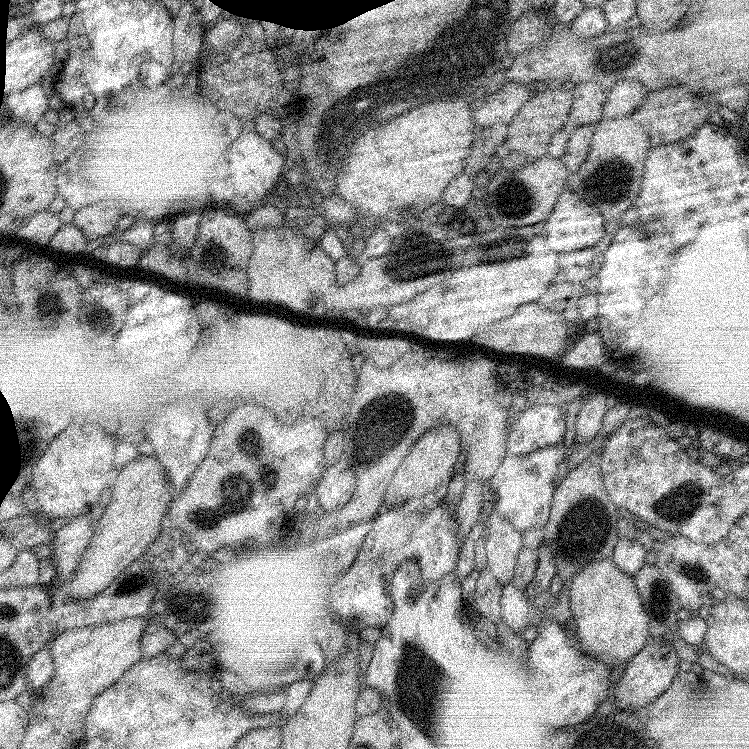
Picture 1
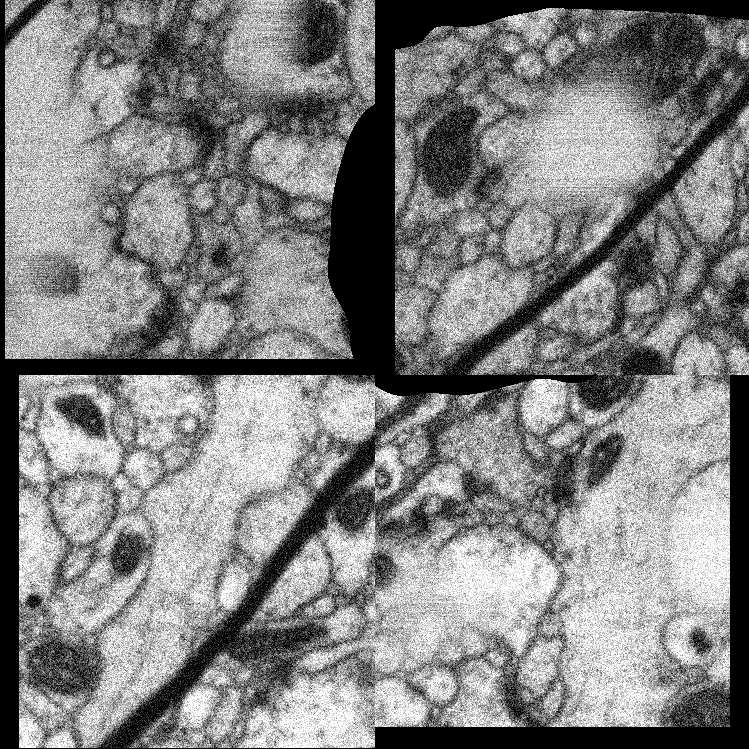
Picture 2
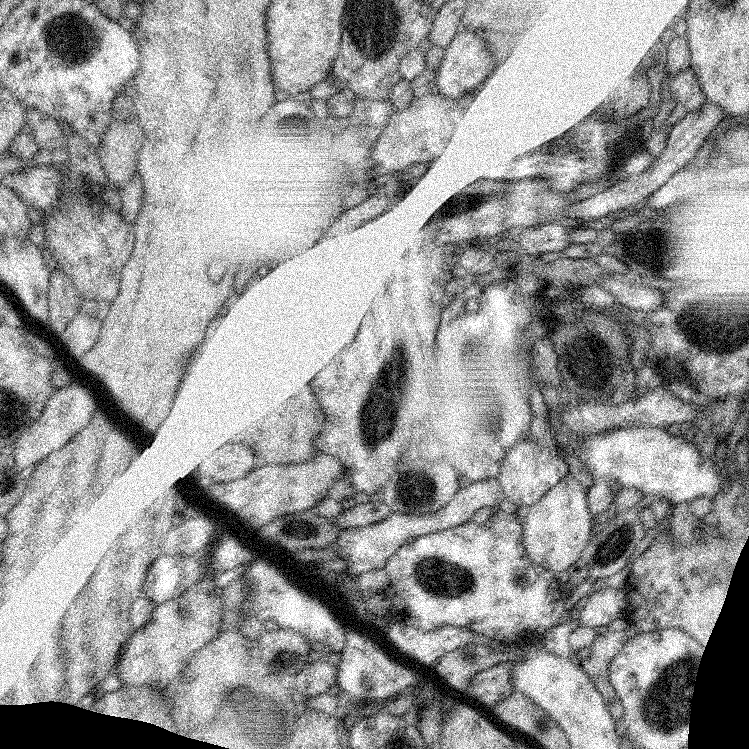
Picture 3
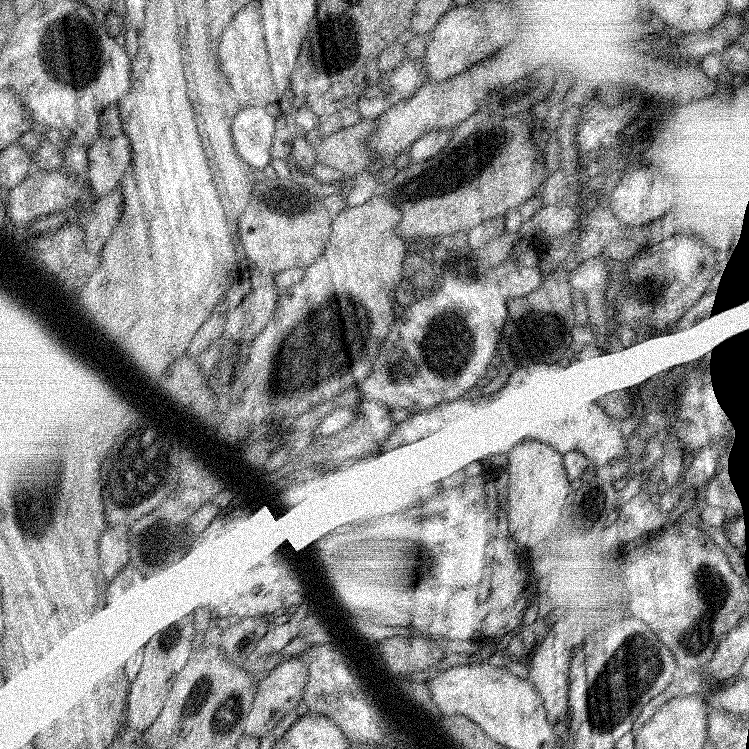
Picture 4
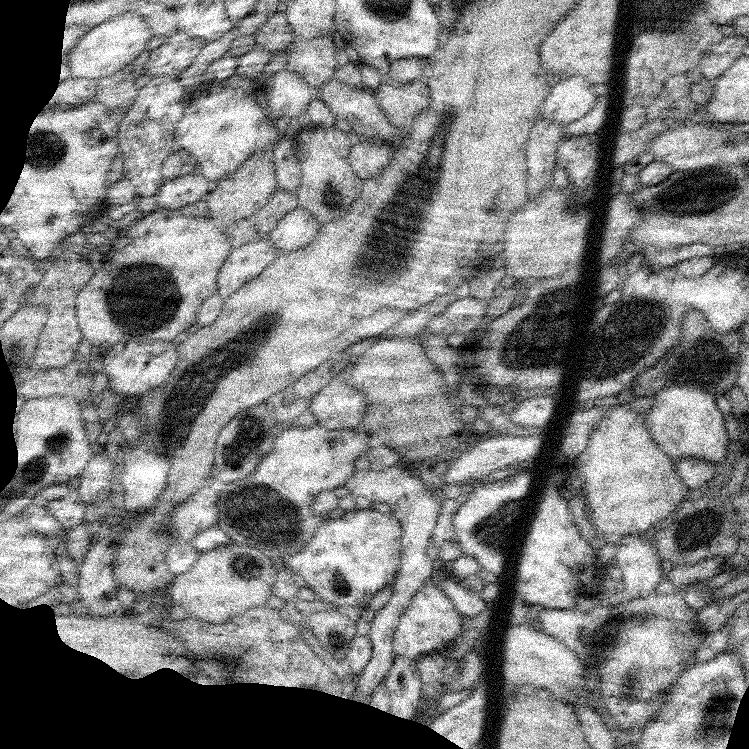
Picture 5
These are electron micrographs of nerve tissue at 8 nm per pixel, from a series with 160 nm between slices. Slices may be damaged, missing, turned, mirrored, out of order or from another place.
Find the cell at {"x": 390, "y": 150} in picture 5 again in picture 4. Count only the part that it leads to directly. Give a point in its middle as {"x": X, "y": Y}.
{"x": 104, "y": 216}

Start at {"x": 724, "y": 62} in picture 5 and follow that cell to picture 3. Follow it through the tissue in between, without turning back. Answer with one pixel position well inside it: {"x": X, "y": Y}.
{"x": 448, "y": 20}

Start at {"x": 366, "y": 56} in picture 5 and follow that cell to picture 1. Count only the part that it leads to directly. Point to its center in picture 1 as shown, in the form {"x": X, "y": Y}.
{"x": 247, "y": 173}

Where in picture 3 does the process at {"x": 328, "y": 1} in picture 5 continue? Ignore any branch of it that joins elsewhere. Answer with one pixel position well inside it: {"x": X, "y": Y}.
{"x": 3, "y": 115}

